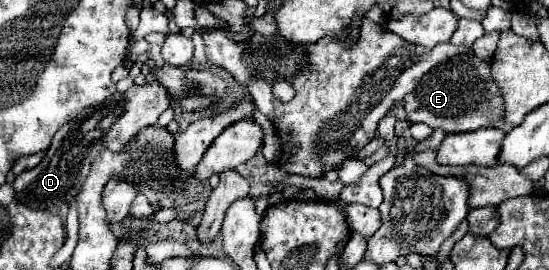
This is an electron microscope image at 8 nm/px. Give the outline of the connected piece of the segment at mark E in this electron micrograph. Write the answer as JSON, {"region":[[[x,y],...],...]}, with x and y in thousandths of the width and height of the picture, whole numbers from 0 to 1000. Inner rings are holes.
{"region":[[[838,204],[812,233],[801,233],[769,293],[761,330],[732,374],[747,456],[776,456],[787,478],[805,478],[809,493],[867,485],[878,470],[900,470],[918,441],[918,359],[911,322],[896,293],[893,233],[871,219],[867,204]]]}

